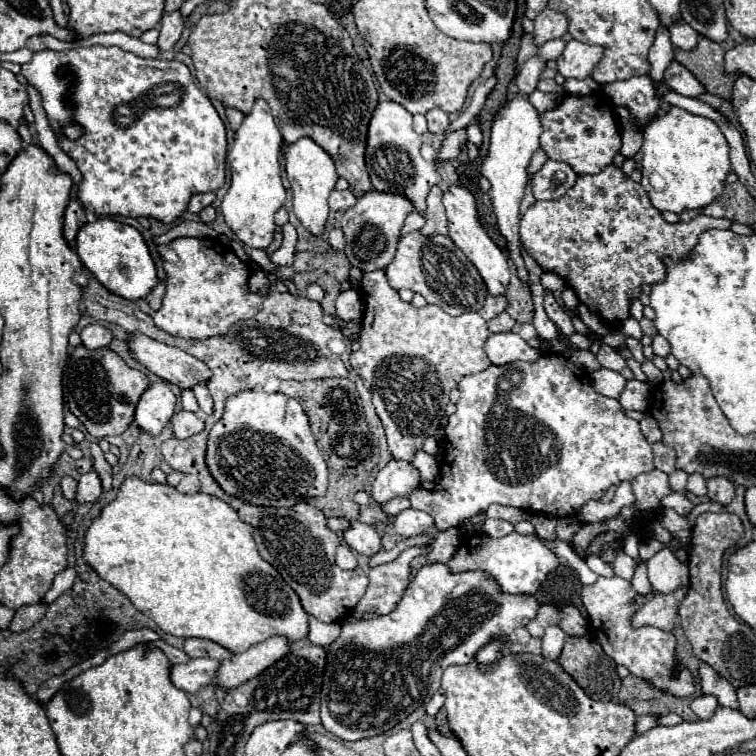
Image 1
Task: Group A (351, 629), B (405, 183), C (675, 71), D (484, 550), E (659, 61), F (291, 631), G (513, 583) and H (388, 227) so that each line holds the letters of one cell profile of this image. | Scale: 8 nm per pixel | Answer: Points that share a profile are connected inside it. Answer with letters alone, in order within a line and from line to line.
A
B
C
D G
E
F
H

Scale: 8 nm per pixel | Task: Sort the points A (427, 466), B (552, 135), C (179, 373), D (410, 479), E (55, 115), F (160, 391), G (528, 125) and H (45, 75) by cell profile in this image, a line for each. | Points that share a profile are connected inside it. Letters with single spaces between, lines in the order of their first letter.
A
B
C
D
E H
F
G

